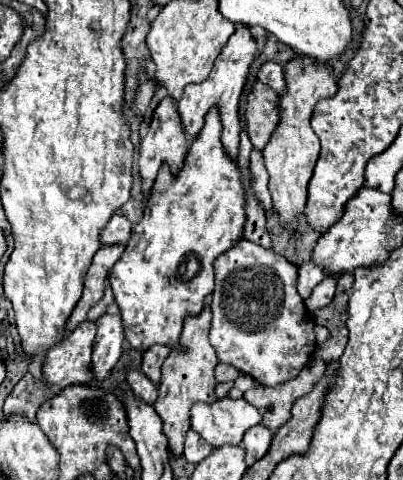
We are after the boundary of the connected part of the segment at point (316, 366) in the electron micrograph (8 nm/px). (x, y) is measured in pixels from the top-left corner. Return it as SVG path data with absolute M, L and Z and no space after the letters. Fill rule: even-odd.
M315 353L315 357L307 363L307 367L295 379L289 379L287 383L281 383L277 387L249 389L243 393L243 399L259 409L263 417L261 421L263 427L277 431L289 419L291 405L299 397L307 395L315 387L315 383L325 375L325 367L327 365Z

